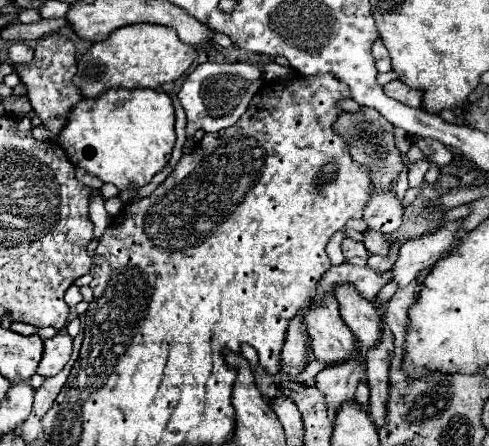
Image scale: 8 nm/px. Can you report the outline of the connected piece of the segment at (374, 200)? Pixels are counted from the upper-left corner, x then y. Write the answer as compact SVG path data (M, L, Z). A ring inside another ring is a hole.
M377 192L371 196L363 210L363 220L367 228L379 230L381 234L391 234L401 226L403 208L395 192Z

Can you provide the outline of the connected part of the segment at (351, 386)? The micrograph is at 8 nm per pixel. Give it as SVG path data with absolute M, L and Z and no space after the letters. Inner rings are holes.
M345 362L337 366L327 366L317 374L317 390L325 396L325 406L329 412L337 414L341 406L355 400L355 388L365 376L365 366L359 362Z

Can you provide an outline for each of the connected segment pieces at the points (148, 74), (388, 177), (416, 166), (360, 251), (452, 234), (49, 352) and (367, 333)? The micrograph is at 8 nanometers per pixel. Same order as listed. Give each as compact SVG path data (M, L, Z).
M131 24L91 46L79 60L73 82L81 90L83 98L97 98L109 88L159 88L187 72L195 58L195 48L183 44L175 30L159 24Z
M361 106L359 112L339 114L339 118L333 124L335 134L341 134L345 138L351 158L365 168L369 166L369 178L371 178L373 192L375 190L393 190L393 186L405 166L403 156L395 144L393 128L395 126L391 126L391 122L387 122L375 108L367 108L367 106Z
M420 159L413 163L408 162L408 181L410 188L418 187L425 181L424 176L429 167L430 163L427 159Z
M345 238L345 240L343 240L341 250L343 250L343 256L359 256L359 258L367 258L367 256L369 256L367 248L365 248L361 242L355 242L355 240L351 240L351 238Z
M461 220L449 222L435 234L429 234L425 238L407 240L399 248L399 258L391 268L391 282L395 282L397 288L401 290L411 280L415 280L419 276L419 272L429 270L457 242L459 224L461 224Z
M57 334L55 338L45 340L43 358L39 362L37 372L43 378L55 376L67 364L67 360L71 356L71 348L73 348L73 340L71 340L69 334Z
M339 286L335 290L335 298L339 302L339 312L345 324L351 328L361 346L375 348L379 344L383 328L383 320L377 308L359 296L351 286Z

